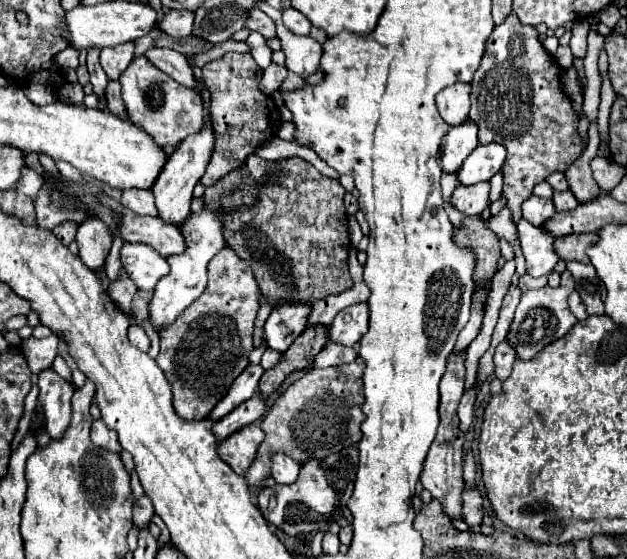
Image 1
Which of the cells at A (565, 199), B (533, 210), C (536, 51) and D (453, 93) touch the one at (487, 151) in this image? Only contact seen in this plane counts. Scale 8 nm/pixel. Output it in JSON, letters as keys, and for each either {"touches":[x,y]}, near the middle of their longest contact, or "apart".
{"A":"apart","B":"apart","C":{"touches":[500,144]},"D":"apart"}

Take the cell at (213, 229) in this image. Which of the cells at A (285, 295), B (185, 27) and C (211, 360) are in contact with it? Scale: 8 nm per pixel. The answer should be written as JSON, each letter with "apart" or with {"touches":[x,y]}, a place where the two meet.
{"A":{"touches":[222,231]},"B":"apart","C":{"touches":[200,295]}}

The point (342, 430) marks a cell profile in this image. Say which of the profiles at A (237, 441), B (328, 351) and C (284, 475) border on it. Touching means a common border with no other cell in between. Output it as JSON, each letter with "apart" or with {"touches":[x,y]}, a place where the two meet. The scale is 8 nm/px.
{"A":{"touches":[257,448]},"B":{"touches":[336,365]},"C":{"touches":[287,455]}}

